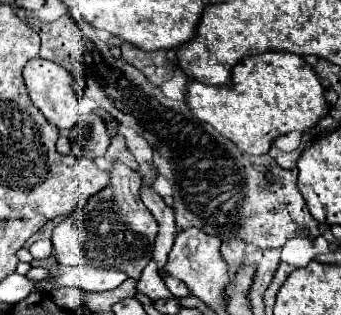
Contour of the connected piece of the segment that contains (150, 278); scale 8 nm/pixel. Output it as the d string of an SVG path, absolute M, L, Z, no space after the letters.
M154 259L148 263L148 267L142 271L142 277L140 277L140 281L138 281L138 291L140 293L144 293L144 295L148 295L150 299L164 299L164 297L170 297L168 295L168 289L166 289L166 285L164 285L164 281L160 279L160 275L156 273L158 271L158 265L154 263Z

